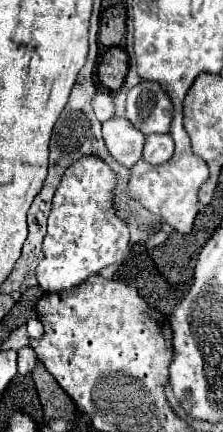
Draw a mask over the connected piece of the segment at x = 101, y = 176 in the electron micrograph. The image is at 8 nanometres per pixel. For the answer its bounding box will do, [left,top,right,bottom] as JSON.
[37,155,131,293]

